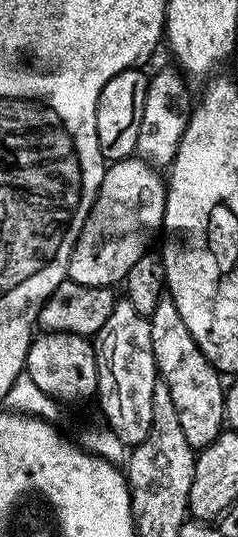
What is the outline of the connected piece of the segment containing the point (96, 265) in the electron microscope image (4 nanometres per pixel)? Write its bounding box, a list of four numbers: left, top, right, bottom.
[67,155,167,287]

